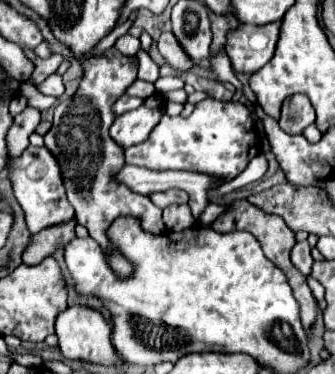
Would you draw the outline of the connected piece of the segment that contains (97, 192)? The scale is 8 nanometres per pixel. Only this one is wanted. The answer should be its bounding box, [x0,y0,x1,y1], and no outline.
[44,50,166,248]

